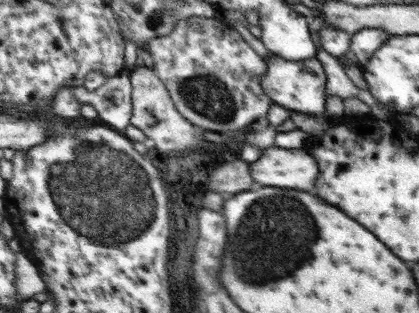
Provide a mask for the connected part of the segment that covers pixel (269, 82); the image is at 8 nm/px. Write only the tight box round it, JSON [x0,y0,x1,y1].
[261,53,325,116]

